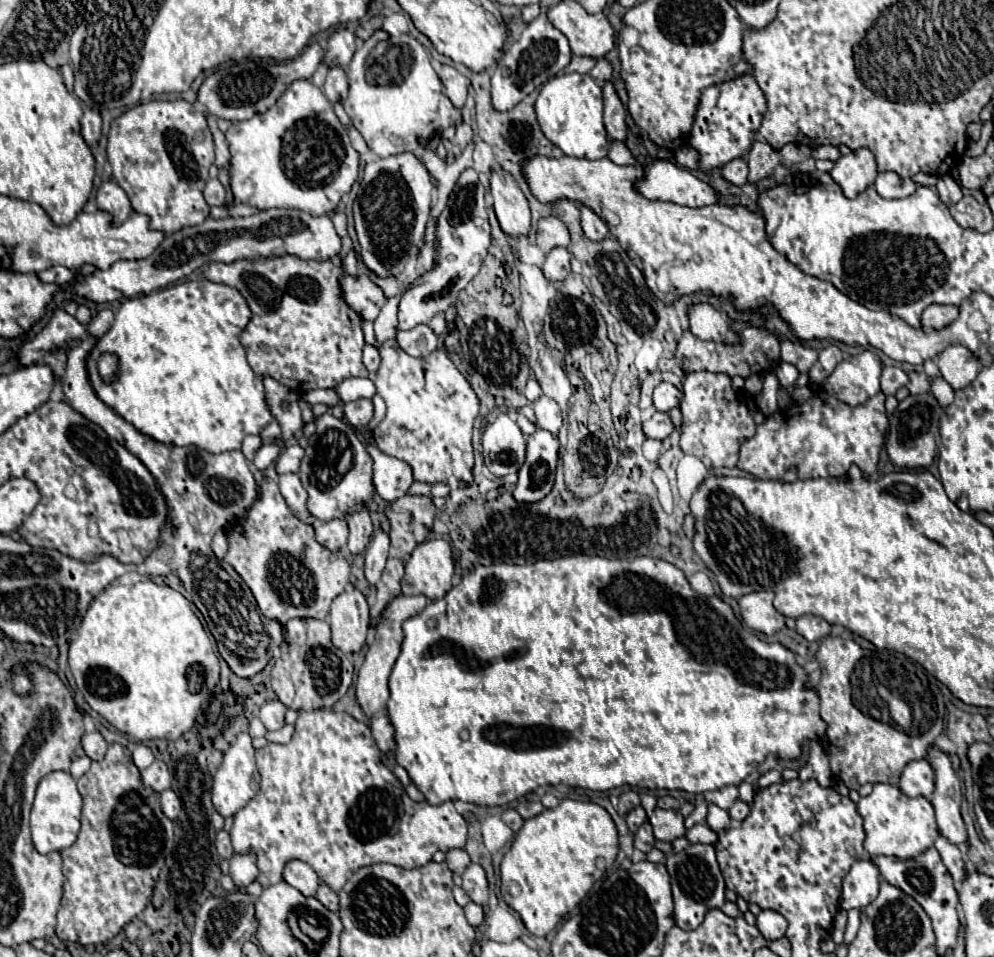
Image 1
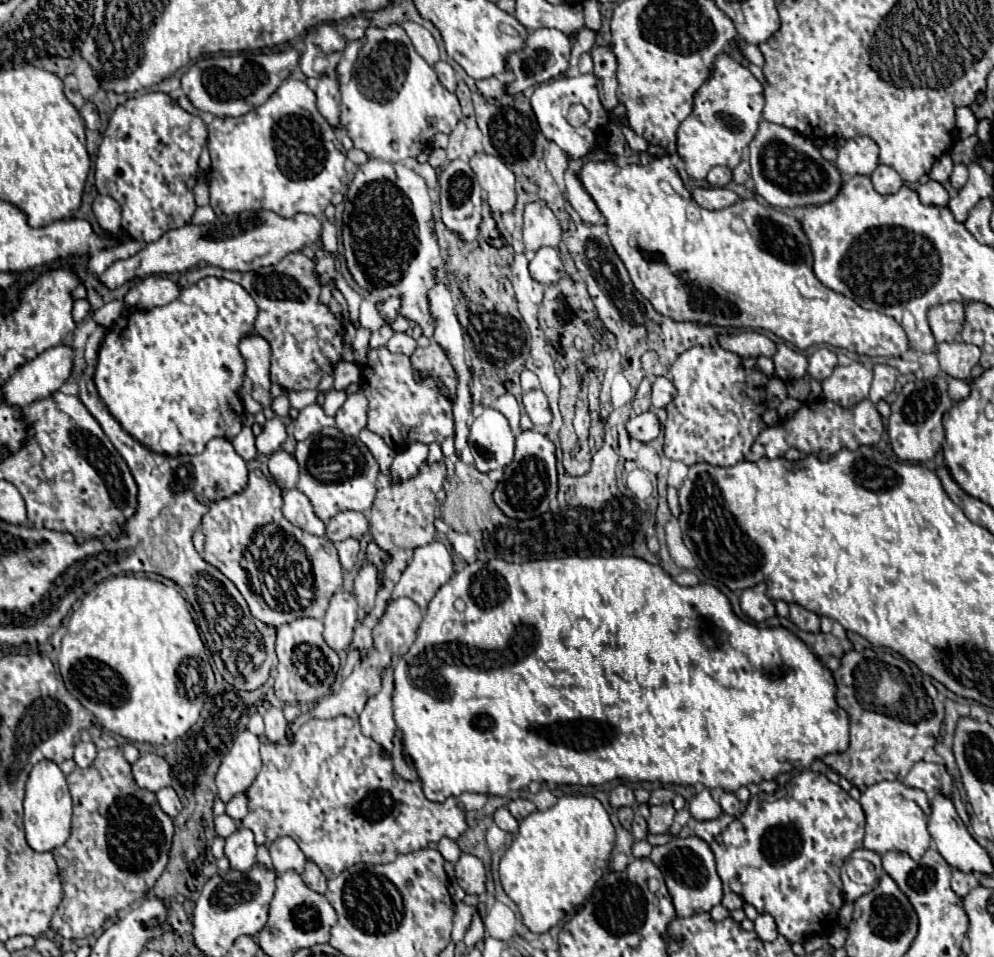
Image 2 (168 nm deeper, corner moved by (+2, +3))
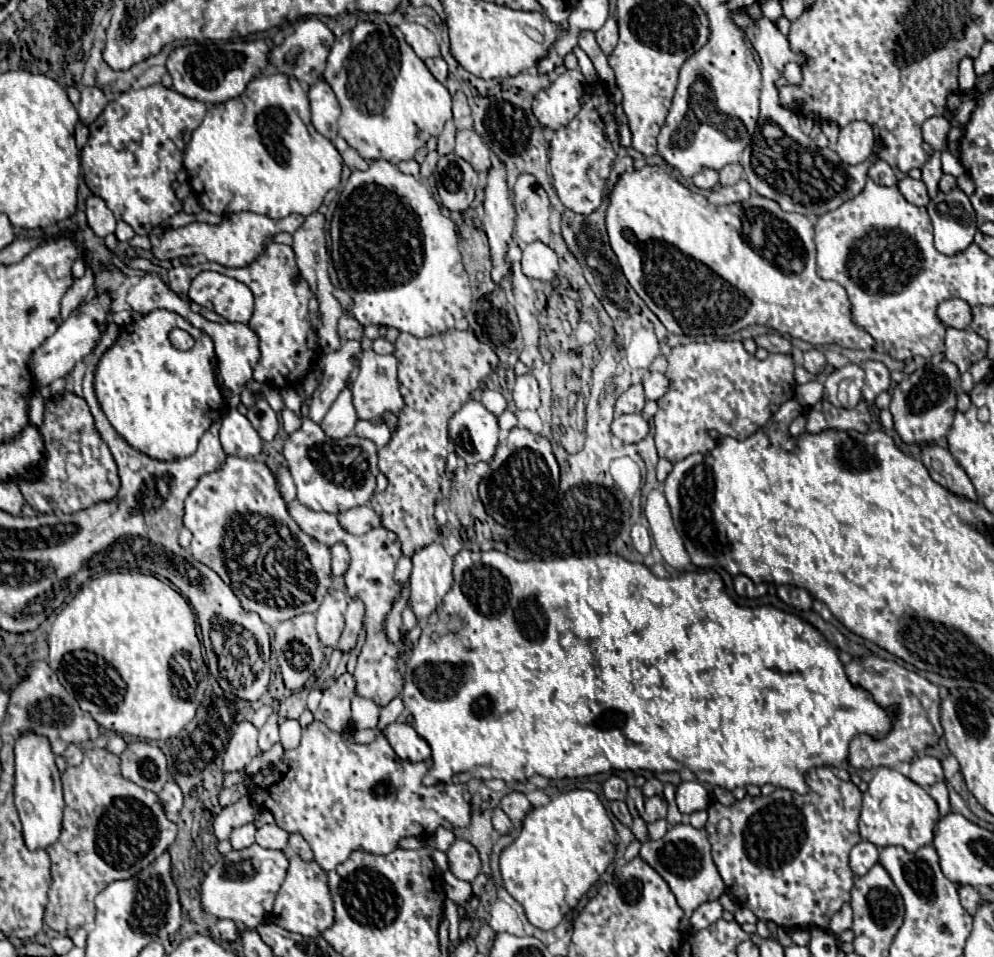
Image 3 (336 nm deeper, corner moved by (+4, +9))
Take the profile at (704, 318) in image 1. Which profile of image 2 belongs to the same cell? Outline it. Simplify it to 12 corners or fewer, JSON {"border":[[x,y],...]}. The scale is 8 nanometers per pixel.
{"border":[[759,332],[719,334],[721,348],[749,356],[773,356],[775,344]]}

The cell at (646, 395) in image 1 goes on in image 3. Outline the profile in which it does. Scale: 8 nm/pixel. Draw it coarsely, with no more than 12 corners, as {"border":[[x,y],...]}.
{"border":[[631,386],[615,402],[615,414],[635,414],[645,406],[643,386]]}

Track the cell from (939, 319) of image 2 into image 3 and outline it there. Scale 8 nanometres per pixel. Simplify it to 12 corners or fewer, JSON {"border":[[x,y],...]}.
{"border":[[959,298],[939,304],[937,314],[951,328],[967,328],[971,306]]}

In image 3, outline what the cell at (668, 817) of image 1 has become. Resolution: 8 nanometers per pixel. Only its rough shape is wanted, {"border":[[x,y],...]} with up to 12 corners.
{"border":[[663,796],[645,798],[645,822],[665,818]]}

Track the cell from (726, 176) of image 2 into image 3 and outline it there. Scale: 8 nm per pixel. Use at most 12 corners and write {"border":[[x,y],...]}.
{"border":[[703,170],[693,178],[701,190],[711,190],[719,184],[715,170]]}

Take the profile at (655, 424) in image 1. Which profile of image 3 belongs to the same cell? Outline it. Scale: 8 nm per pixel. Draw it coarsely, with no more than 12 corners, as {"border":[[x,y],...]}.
{"border":[[641,414],[617,416],[611,434],[625,444],[643,440],[649,424]]}

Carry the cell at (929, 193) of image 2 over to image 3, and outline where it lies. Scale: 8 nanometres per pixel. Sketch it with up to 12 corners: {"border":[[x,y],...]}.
{"border":[[911,176],[899,180],[897,188],[907,202],[927,206],[929,196],[921,180]]}

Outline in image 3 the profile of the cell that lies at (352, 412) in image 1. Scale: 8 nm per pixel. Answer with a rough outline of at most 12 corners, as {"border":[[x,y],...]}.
{"border":[[343,388],[321,422],[329,438],[353,434],[355,408]]}

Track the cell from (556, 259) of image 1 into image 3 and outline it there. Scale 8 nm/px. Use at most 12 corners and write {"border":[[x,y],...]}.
{"border":[[543,242],[523,246],[527,278],[553,280],[557,254]]}

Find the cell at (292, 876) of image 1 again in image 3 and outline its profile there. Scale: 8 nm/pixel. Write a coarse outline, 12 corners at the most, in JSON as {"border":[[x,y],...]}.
{"border":[[277,824],[257,828],[255,842],[263,848],[283,850],[287,832]]}

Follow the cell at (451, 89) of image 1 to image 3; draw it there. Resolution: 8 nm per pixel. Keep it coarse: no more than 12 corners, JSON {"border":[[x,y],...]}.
{"border":[[439,58],[423,60],[429,72],[439,80],[447,80],[447,64]]}

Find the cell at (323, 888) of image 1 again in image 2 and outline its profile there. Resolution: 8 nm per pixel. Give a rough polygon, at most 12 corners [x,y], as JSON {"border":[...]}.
{"border":[[307,862],[303,882],[311,890],[325,894],[327,878],[319,866]]}

